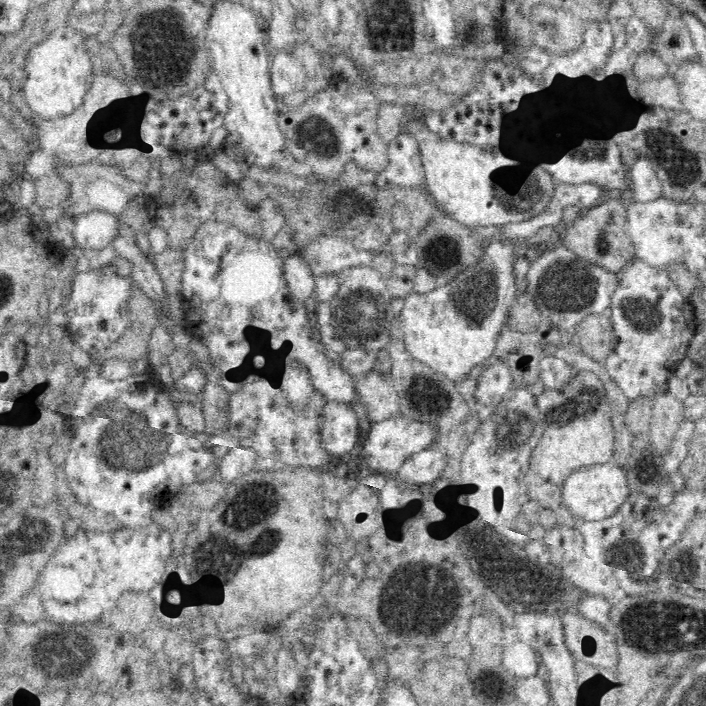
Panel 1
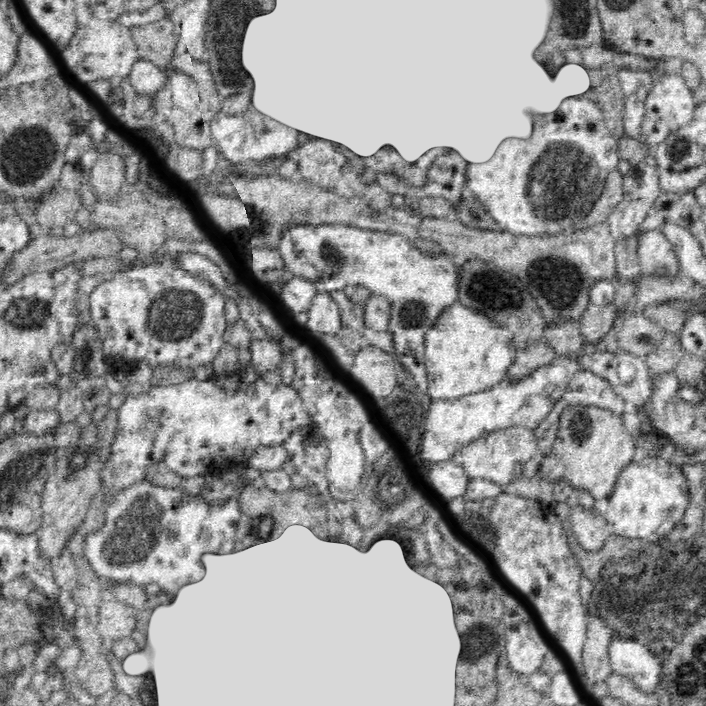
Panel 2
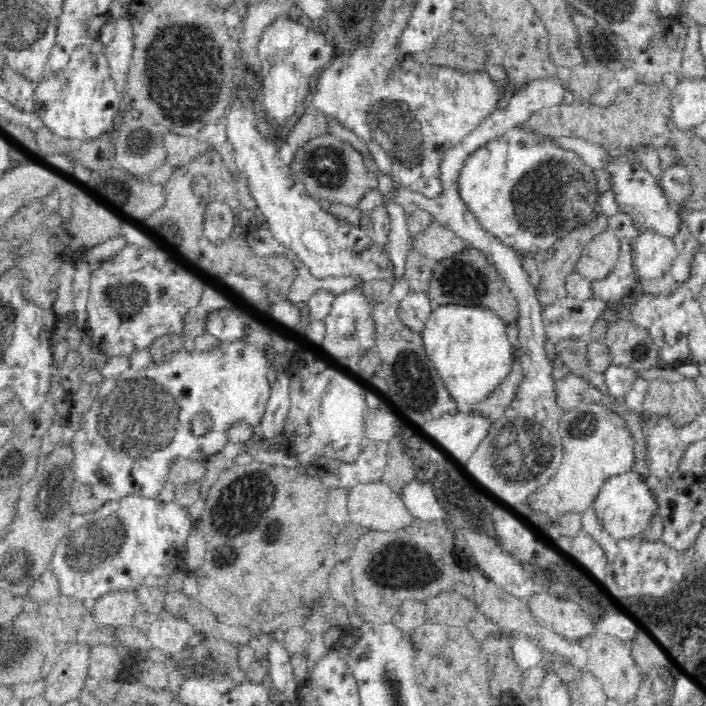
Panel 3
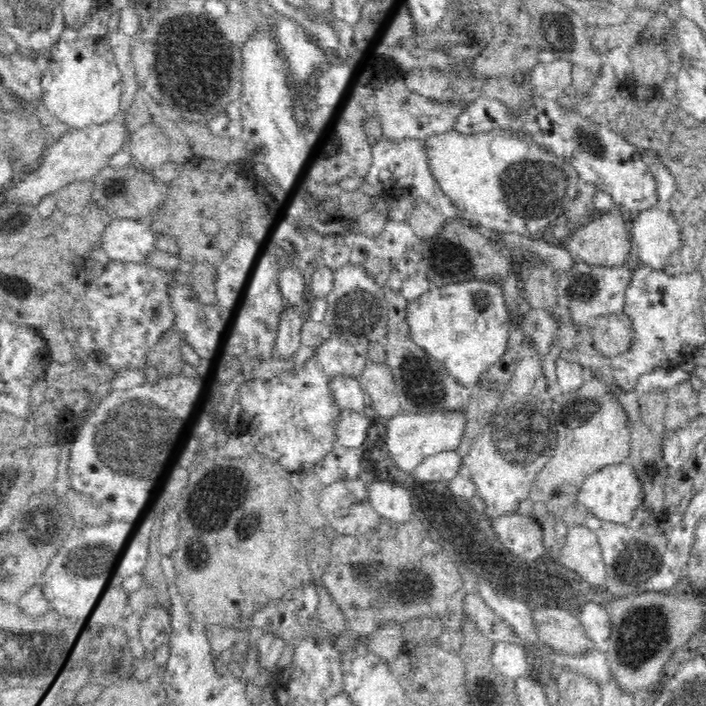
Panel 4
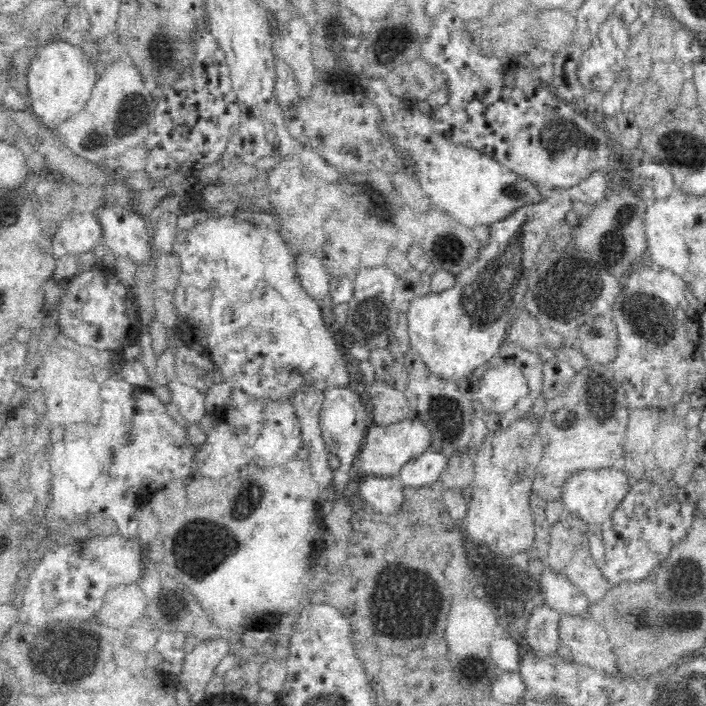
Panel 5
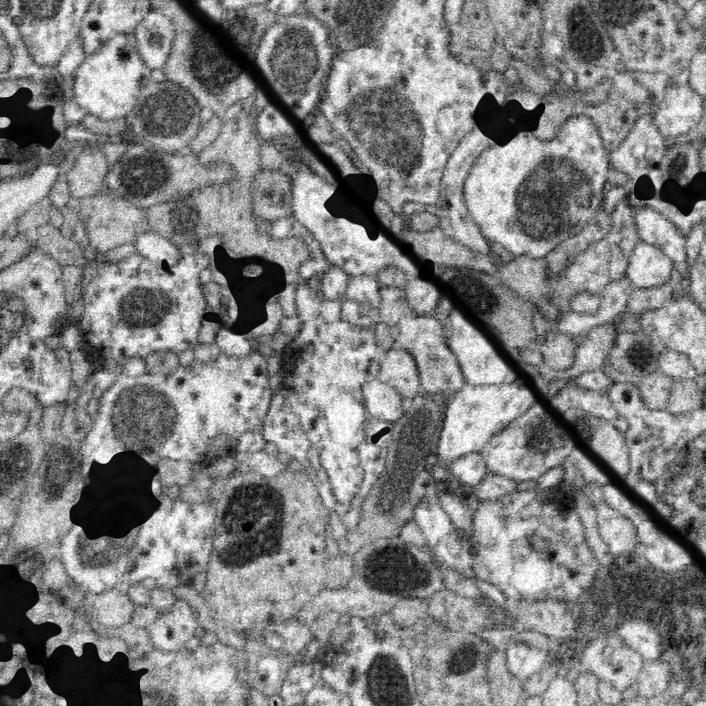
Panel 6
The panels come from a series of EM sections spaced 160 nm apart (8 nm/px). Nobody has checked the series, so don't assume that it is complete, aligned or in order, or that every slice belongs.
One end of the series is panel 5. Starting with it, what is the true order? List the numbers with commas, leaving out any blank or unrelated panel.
5, 1, 4, 3, 6, 2

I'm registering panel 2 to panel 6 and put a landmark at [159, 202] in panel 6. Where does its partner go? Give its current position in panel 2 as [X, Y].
[175, 205]

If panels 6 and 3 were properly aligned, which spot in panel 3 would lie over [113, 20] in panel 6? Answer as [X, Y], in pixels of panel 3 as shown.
[89, 45]

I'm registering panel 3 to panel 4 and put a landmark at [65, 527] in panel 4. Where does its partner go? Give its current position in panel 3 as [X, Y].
[60, 517]

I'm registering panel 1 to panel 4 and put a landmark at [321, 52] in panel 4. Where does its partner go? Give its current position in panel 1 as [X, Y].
[295, 41]

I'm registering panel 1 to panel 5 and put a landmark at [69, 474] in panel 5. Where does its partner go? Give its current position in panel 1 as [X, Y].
[80, 477]

